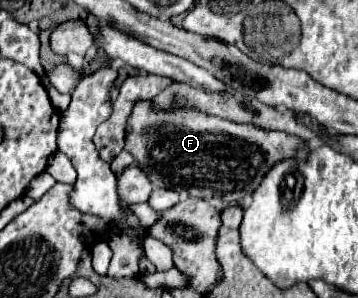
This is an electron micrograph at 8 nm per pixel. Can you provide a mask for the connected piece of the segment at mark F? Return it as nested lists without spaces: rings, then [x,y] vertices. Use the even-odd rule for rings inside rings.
[[[133,75],[127,77],[119,89],[119,97],[115,99],[113,115],[107,123],[127,121],[133,129],[125,137],[125,149],[111,161],[111,171],[119,177],[123,169],[137,165],[147,173],[147,177],[157,187],[189,191],[189,189],[207,189],[215,195],[227,195],[233,191],[243,191],[243,195],[251,193],[259,187],[267,169],[271,169],[277,161],[289,157],[307,157],[309,147],[299,137],[291,137],[279,131],[265,131],[251,125],[237,125],[231,121],[223,121],[217,117],[195,117],[187,119],[187,111],[179,109],[179,113],[169,111],[151,111],[151,99],[163,91],[171,79],[159,75]]]

